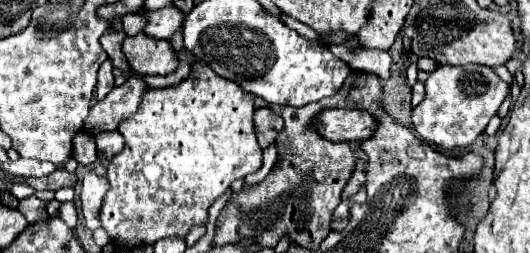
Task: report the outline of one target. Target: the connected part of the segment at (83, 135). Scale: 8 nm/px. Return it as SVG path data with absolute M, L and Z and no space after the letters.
M78 132L78 134L74 136L72 158L74 158L78 164L94 164L94 162L96 162L94 136L90 136L88 132Z

